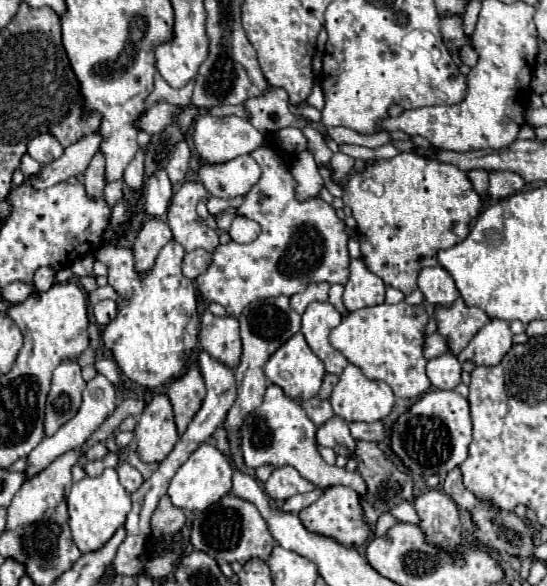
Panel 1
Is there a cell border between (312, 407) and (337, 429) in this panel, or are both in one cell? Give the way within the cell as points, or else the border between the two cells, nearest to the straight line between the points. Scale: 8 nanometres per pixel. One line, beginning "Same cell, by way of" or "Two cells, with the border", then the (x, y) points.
Two cells, with the border (317, 427), (321, 426), (322, 424), (324, 424), (324, 422), (326, 422), (326, 420), (329, 420), (332, 416), (335, 415)

